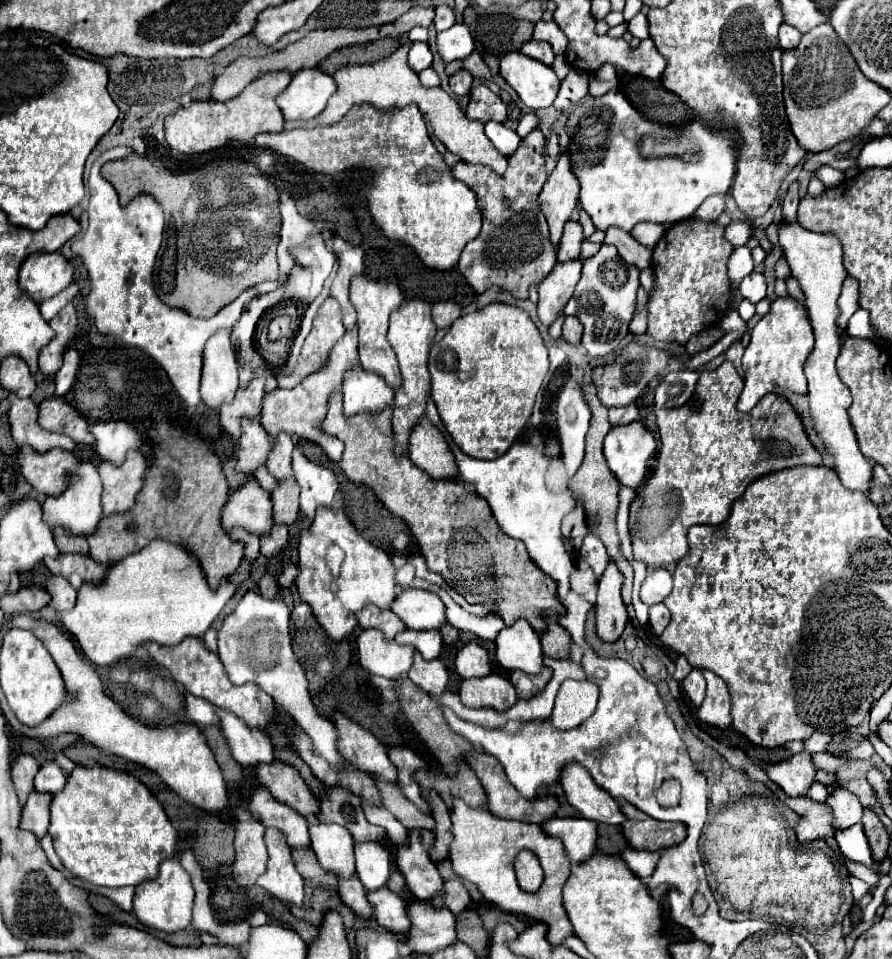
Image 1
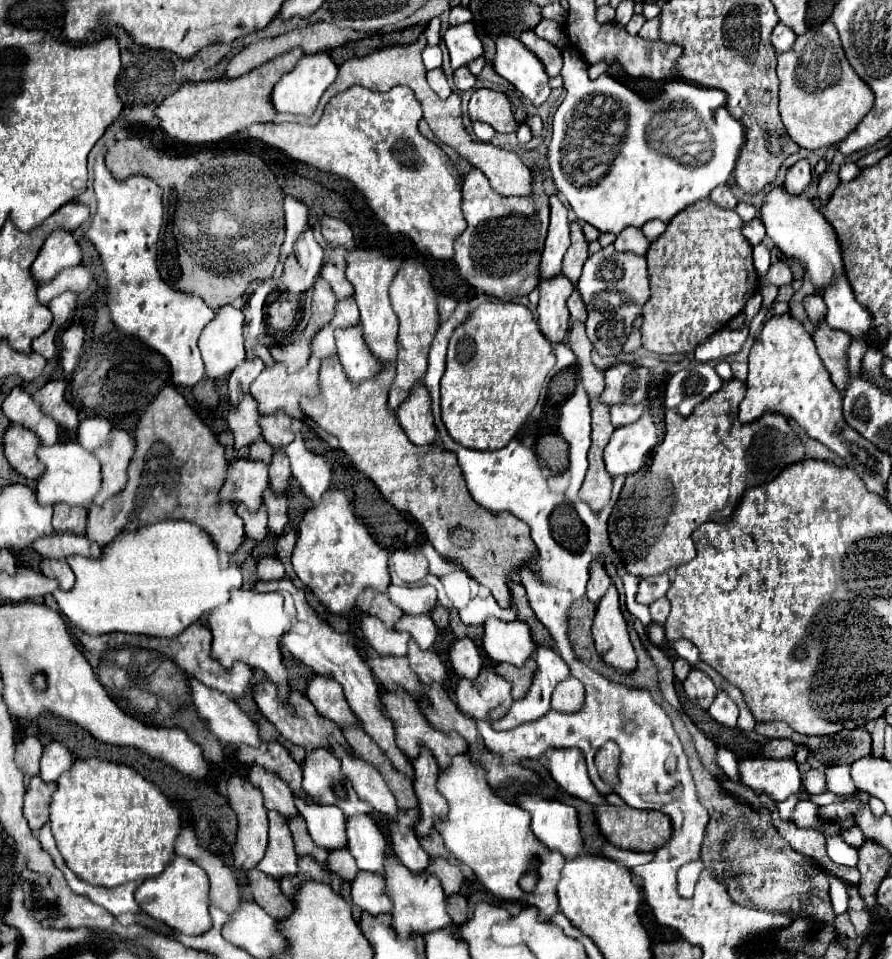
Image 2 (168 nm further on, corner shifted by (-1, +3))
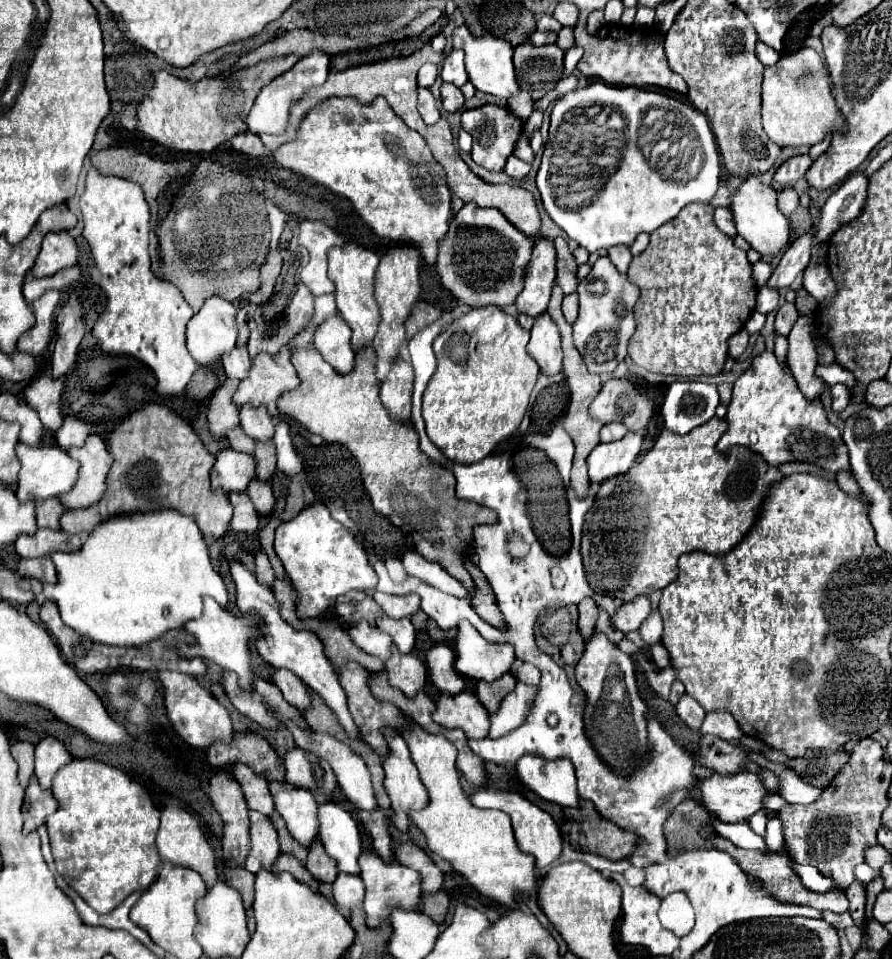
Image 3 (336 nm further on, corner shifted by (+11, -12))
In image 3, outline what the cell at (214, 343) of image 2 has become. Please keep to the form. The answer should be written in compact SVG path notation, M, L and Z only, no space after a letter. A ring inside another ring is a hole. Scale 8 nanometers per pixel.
M211 297L205 301L199 313L193 315L187 327L187 351L201 367L211 367L217 363L223 355L227 355L237 341L237 321L235 321L235 307L219 297Z

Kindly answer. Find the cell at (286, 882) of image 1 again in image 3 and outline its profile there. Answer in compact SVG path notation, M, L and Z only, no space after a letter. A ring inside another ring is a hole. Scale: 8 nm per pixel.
M249 811L251 819L251 851L247 855L245 869L251 873L259 871L273 871L273 865L279 857L279 837L269 817Z

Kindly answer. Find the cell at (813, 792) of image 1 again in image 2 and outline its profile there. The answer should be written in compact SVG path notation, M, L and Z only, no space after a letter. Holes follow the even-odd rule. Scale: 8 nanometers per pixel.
M797 794L789 796L785 802L777 802L777 808L779 808L779 816L781 816L781 820L789 820L789 816L791 816L791 812L793 812L793 808L795 808L797 802L799 802L799 796L797 796Z

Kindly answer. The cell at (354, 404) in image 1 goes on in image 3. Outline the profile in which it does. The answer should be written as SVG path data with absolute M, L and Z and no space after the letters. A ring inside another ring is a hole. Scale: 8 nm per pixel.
M335 315L333 319L327 319L317 327L313 345L339 375L351 375L351 371L355 371L351 331L349 331L349 325L339 315Z

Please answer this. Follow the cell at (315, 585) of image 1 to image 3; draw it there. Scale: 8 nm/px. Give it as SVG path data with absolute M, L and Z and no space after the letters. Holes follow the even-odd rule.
M319 501L307 505L295 519L277 527L275 553L299 593L297 615L305 619L321 617L335 605L337 595L351 589L369 591L377 585L377 573L367 561L365 549L355 541L353 533L335 521L329 509Z

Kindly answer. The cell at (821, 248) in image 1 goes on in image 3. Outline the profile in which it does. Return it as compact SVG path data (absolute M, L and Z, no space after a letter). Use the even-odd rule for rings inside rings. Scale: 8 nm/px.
M749 177L743 181L737 193L731 197L731 211L737 225L737 233L745 237L745 241L761 255L761 257L779 257L791 245L789 219L777 207L777 191L769 185L763 185L757 177Z

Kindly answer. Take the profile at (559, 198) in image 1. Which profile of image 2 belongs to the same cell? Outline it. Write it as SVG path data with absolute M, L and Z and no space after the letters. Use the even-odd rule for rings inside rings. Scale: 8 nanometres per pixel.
M557 196L549 198L551 202L551 224L545 240L545 248L539 262L539 278L549 280L561 274L563 256L569 248L569 220L567 220L567 208L561 204Z

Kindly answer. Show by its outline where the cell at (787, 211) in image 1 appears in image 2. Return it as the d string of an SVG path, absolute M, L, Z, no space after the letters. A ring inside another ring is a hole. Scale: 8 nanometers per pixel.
M803 158L799 162L795 162L787 174L785 174L785 190L789 194L801 194L805 190L805 186L809 184L811 180L811 166L809 166L809 160Z

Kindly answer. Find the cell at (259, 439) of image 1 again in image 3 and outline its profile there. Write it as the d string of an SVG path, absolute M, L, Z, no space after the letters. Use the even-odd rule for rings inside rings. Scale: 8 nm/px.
M225 381L211 397L207 421L209 421L209 431L215 439L227 437L227 433L239 425L239 409L231 401L235 389L237 385L233 381Z

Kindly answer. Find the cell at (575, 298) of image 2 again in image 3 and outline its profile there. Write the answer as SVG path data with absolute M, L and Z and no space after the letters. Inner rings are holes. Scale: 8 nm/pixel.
M577 293L563 297L563 315L569 323L575 323L575 319L577 319Z

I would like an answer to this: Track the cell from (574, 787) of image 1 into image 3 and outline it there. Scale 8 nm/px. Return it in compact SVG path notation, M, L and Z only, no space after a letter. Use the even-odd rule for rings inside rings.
M523 755L515 767L519 779L541 799L553 801L561 807L579 805L575 767L569 759L549 761L537 755Z

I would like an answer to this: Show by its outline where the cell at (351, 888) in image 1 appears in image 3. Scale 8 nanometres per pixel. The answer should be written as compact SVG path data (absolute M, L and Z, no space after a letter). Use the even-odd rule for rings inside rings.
M315 841L315 843L309 847L309 857L307 857L307 865L305 865L305 867L307 867L309 873L311 873L317 881L321 881L321 883L333 883L333 881L337 879L337 875L339 875L337 861L331 859L331 857L325 853L321 841Z

